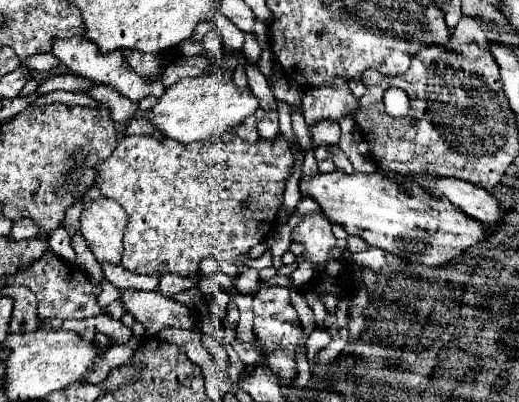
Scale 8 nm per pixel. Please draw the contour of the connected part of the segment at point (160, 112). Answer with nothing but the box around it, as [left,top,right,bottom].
[151,72,259,142]

